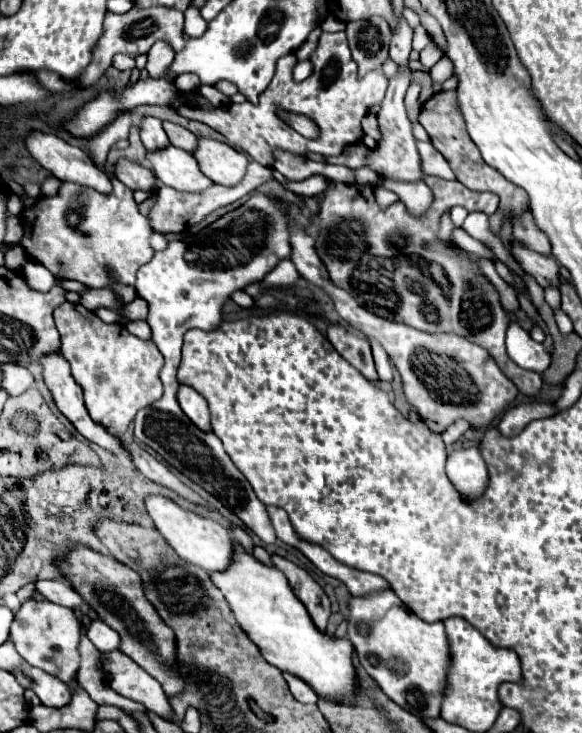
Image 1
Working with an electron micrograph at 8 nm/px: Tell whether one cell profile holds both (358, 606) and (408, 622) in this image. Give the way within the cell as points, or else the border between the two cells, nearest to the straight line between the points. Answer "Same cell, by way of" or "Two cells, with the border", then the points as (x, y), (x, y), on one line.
Same cell, by way of (396, 632)

